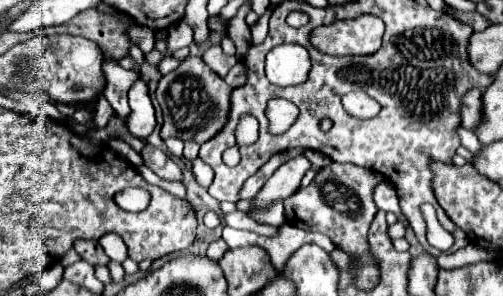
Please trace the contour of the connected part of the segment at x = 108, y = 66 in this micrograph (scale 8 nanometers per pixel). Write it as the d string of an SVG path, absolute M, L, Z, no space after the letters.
M105 58L103 60L103 72L107 78L107 88L105 88L105 98L113 106L117 116L127 116L129 106L127 106L127 92L133 86L133 82L139 78L137 72L125 70L117 64L117 60Z

